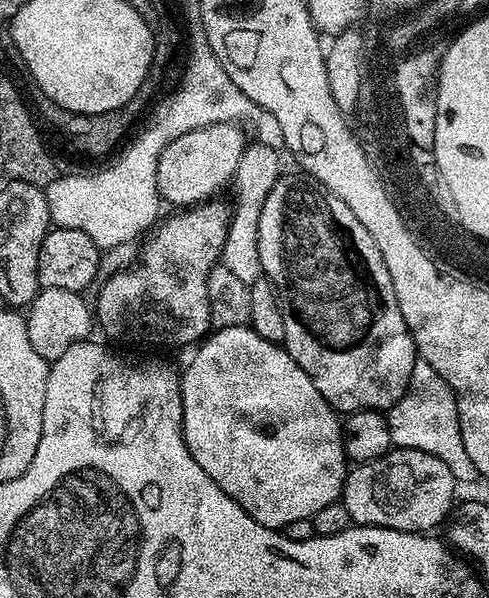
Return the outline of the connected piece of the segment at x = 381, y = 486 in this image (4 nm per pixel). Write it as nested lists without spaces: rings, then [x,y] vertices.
[[[394,448],[372,462],[354,464],[347,471],[340,503],[348,510],[351,521],[363,528],[391,528],[430,534],[435,531],[434,527],[437,524],[447,523],[456,504],[454,488],[456,489],[456,481],[452,470],[448,470],[448,466],[440,462],[440,458],[432,454],[424,454],[424,450]]]

